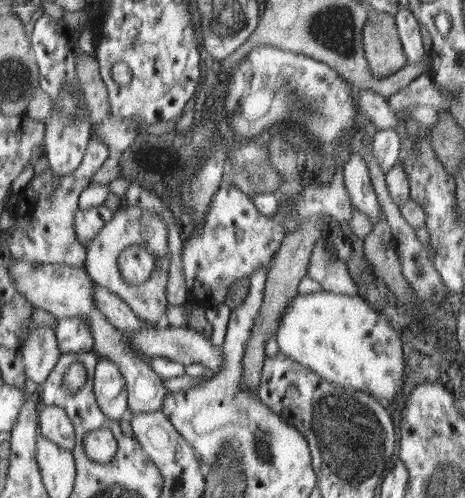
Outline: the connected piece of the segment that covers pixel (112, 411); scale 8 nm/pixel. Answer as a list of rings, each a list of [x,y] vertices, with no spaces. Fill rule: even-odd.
[[[95,367],[94,389],[96,400],[110,420],[120,420],[126,408],[126,382],[124,380],[108,380],[108,376],[100,376],[100,368]]]

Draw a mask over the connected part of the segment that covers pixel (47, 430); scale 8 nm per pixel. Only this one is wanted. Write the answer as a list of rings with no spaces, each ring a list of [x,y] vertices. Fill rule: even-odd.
[[[41,405],[39,411],[40,432],[56,445],[72,451],[76,444],[75,430],[64,409],[56,405]]]

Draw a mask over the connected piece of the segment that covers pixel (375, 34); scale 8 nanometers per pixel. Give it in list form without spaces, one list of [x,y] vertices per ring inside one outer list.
[[[369,9],[362,32],[362,49],[372,75],[378,79],[398,72],[407,64],[394,15],[386,12]]]

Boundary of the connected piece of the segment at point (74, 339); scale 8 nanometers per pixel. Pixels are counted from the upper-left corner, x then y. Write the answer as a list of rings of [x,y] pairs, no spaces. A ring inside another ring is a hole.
[[[80,316],[59,319],[55,328],[61,355],[94,351],[95,338],[92,327]]]

